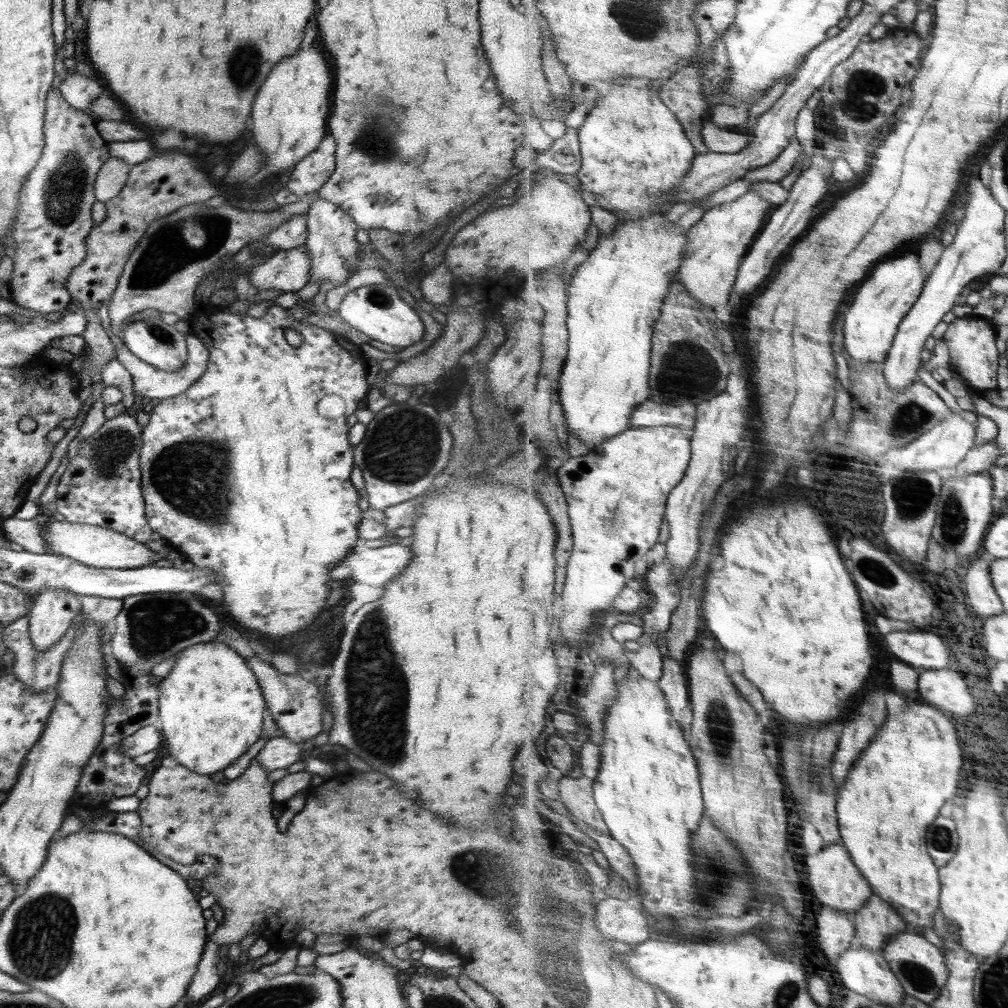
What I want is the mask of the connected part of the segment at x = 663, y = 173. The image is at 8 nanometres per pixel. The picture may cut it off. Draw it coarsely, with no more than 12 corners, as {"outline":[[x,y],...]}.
{"outline":[[614,85],[580,128],[606,211],[673,207],[697,148],[648,87]]}

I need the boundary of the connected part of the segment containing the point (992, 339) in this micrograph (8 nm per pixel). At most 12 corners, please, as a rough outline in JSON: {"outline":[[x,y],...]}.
{"outline":[[986,317],[939,334],[975,390],[998,388],[998,334]]}

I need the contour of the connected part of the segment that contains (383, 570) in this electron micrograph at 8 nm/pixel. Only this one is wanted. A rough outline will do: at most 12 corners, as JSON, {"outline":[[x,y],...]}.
{"outline":[[400,542],[356,546],[337,566],[344,582],[386,587],[412,560]]}

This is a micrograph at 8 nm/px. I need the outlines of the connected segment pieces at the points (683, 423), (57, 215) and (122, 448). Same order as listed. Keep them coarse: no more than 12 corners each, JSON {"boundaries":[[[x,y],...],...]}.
{"boundaries":[[[652,400],[632,414],[633,427],[676,426],[691,433],[697,416]],[[47,92],[41,157],[18,193],[8,286],[48,314],[95,225],[110,156],[95,120]],[[106,420],[58,482],[71,524],[142,544],[142,428]]]}

